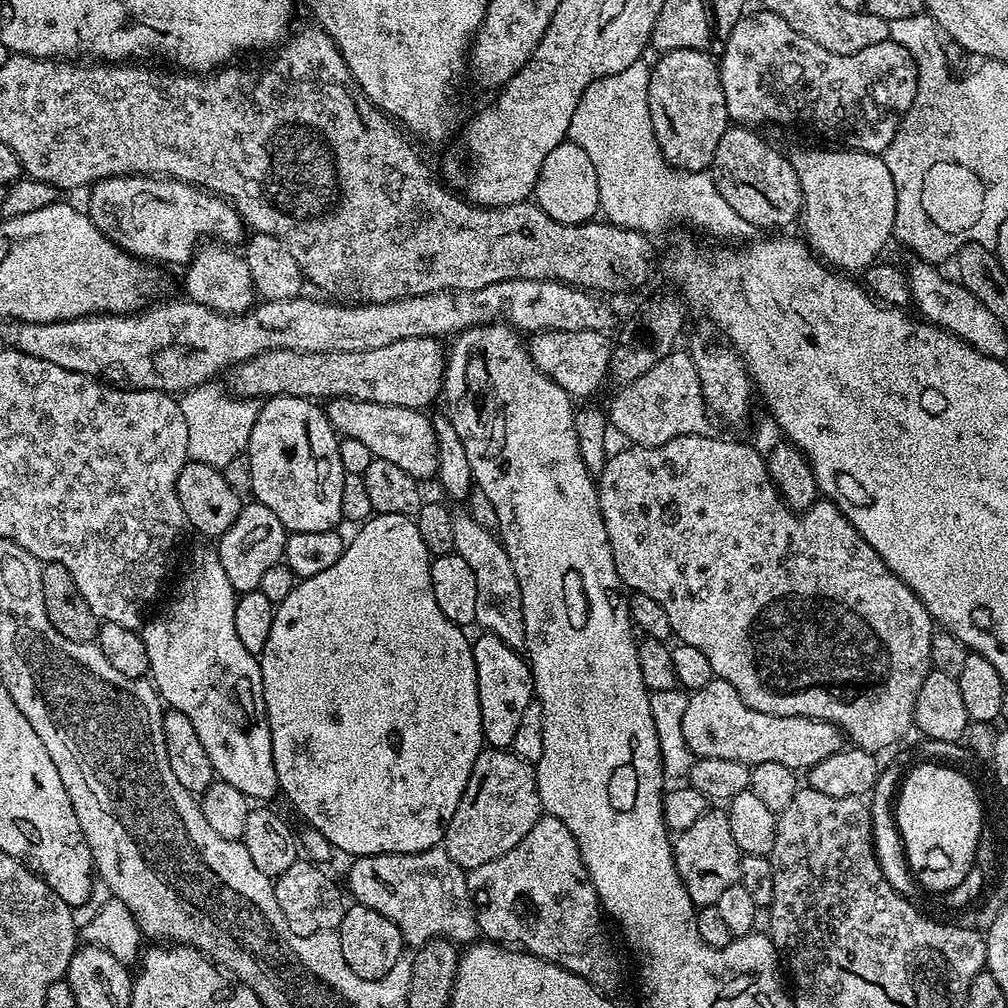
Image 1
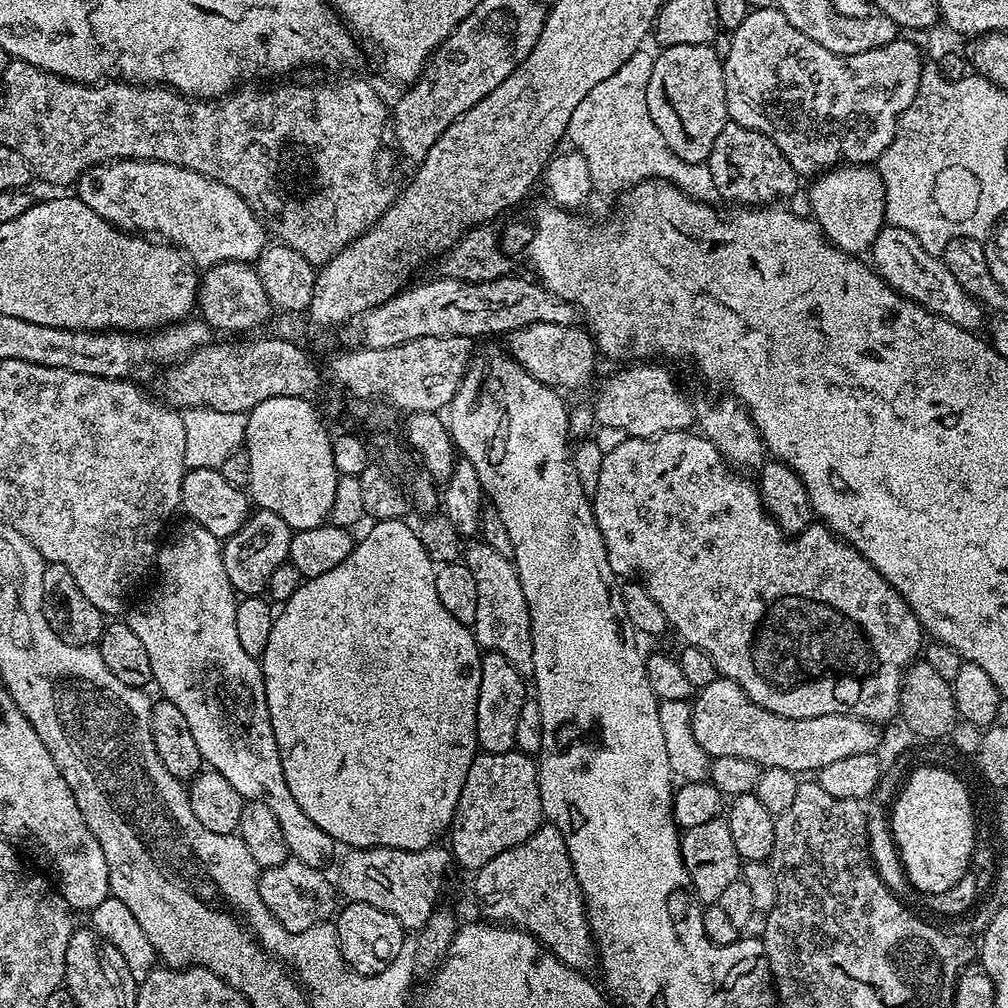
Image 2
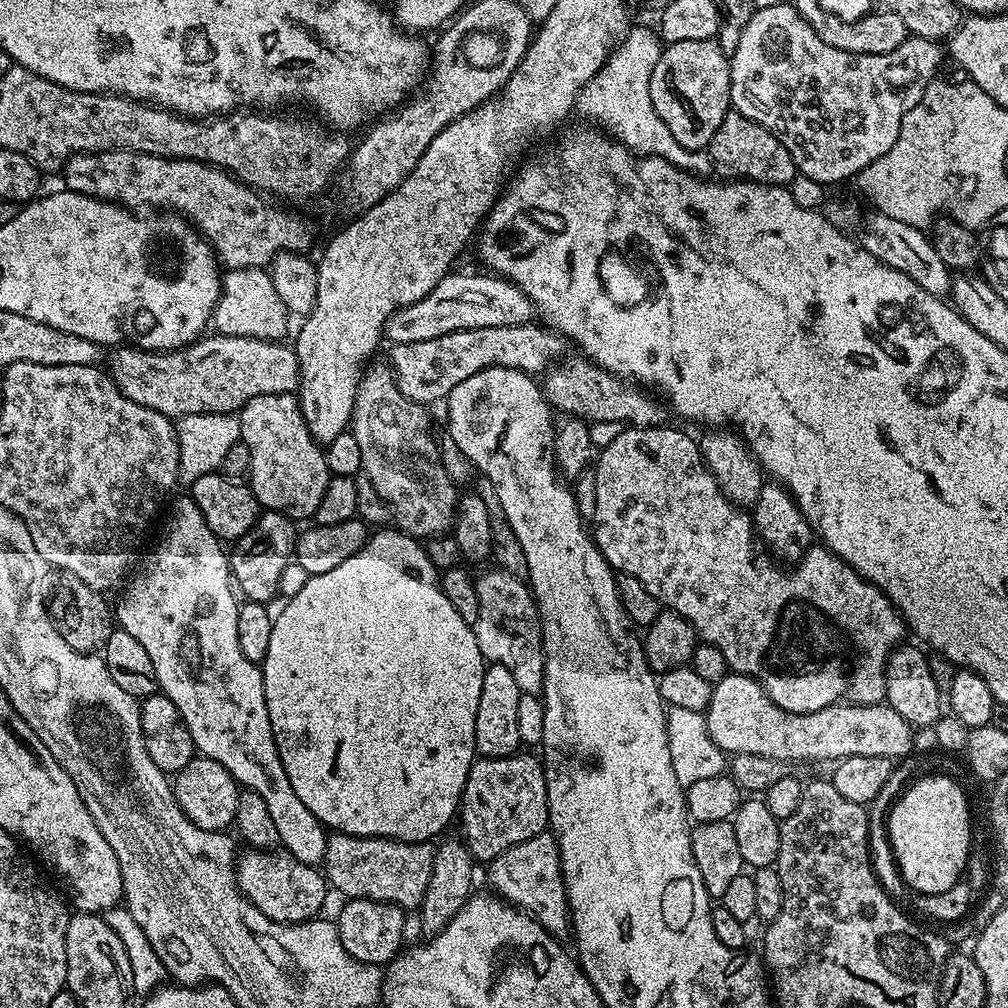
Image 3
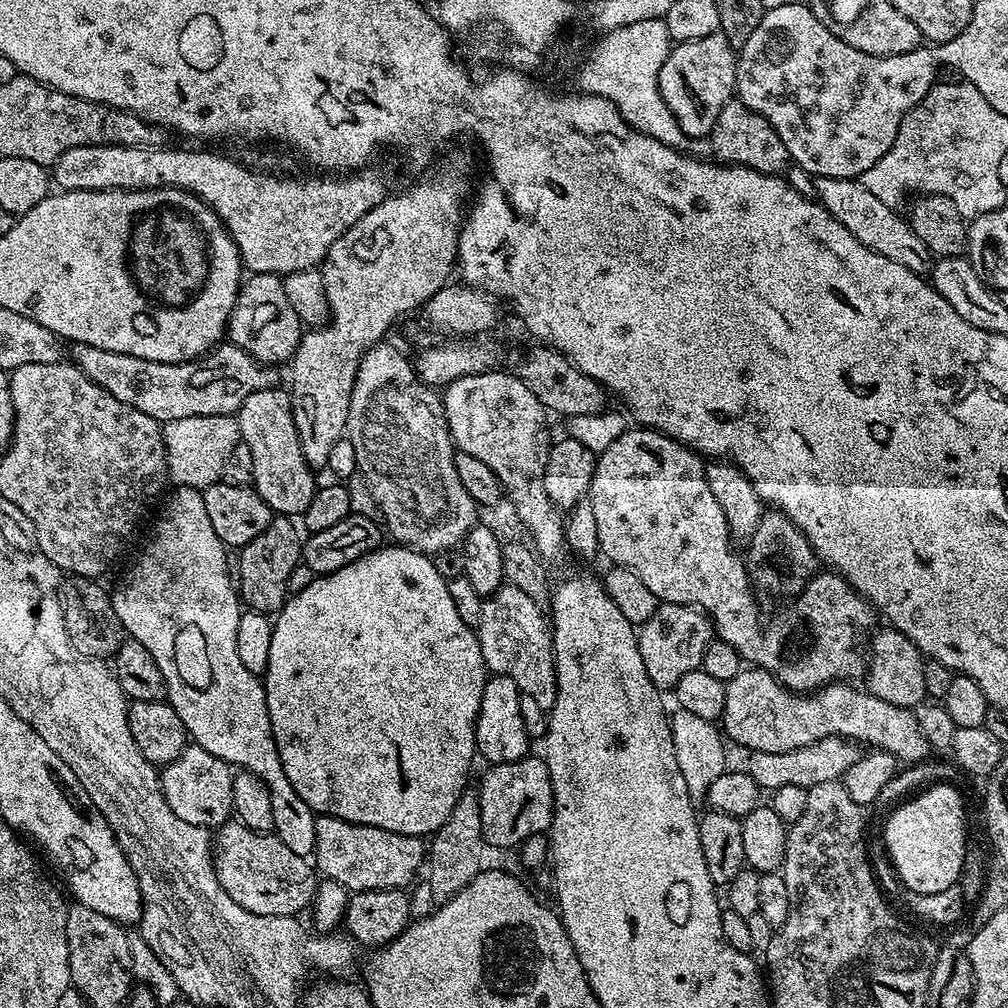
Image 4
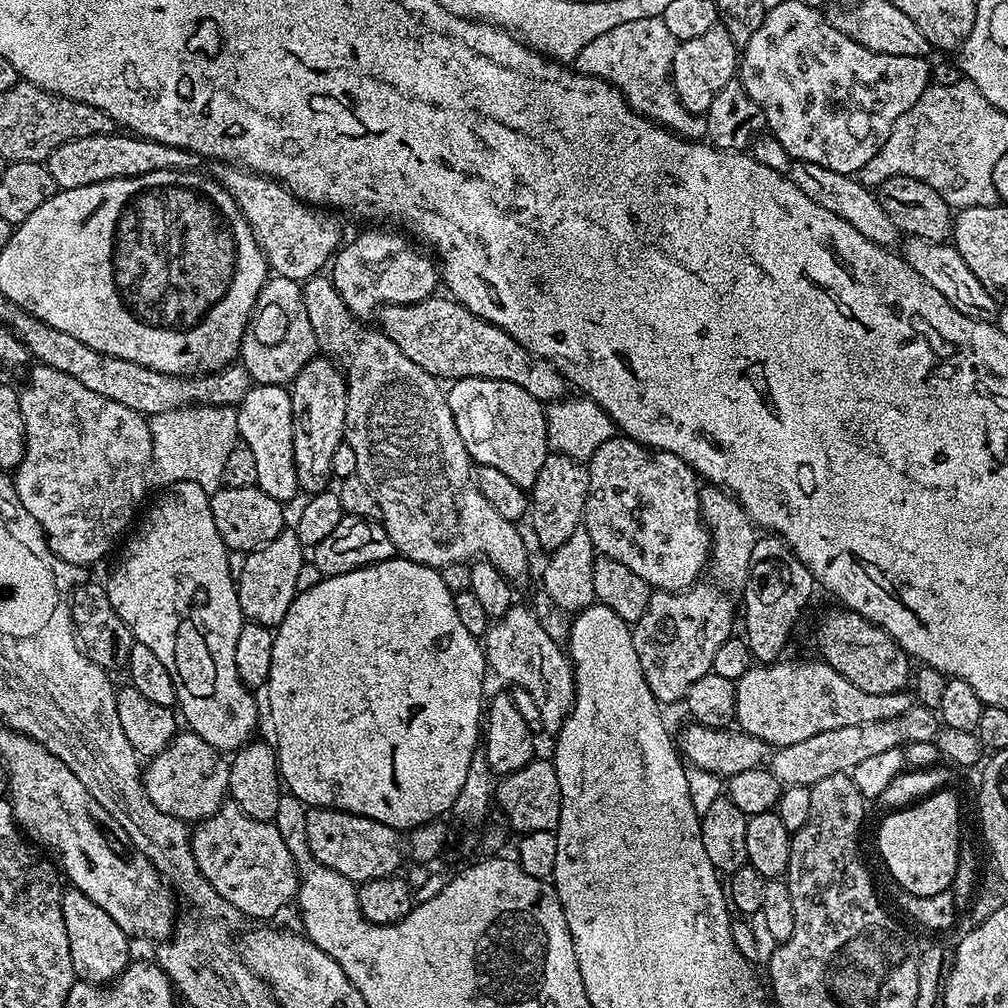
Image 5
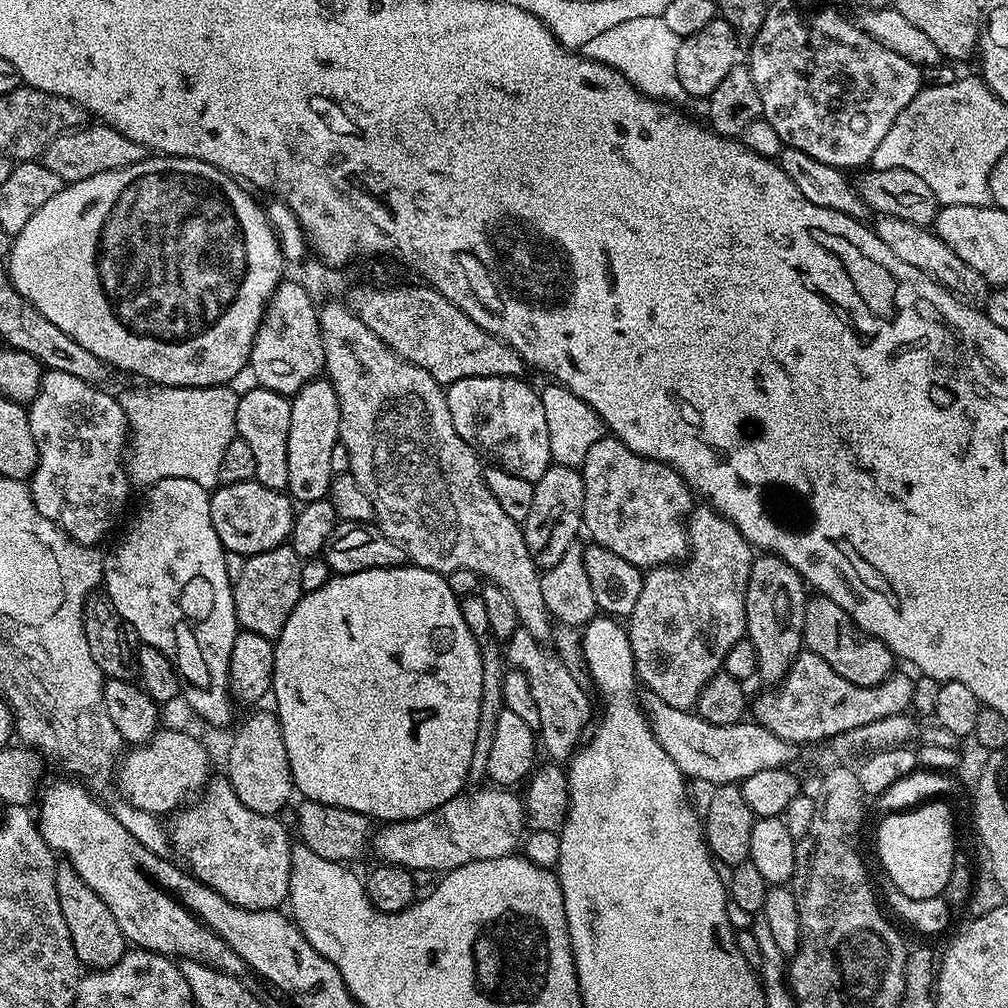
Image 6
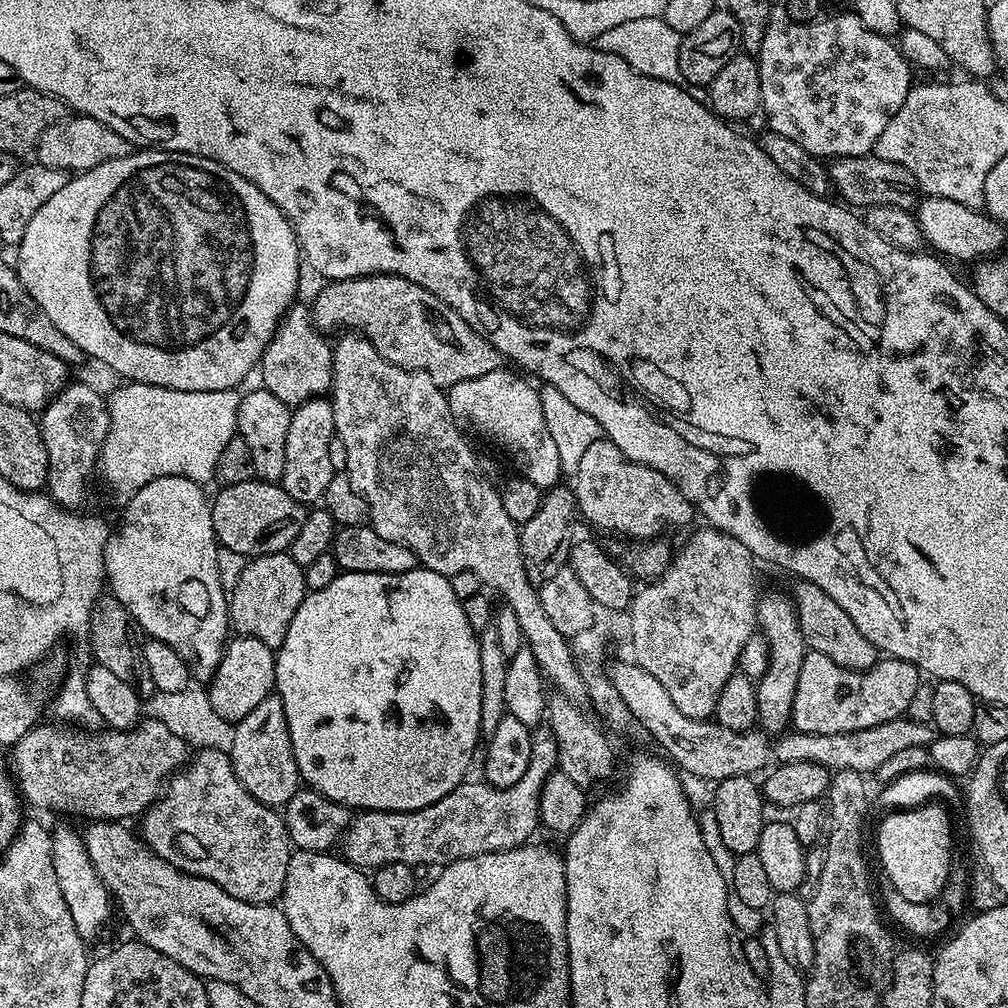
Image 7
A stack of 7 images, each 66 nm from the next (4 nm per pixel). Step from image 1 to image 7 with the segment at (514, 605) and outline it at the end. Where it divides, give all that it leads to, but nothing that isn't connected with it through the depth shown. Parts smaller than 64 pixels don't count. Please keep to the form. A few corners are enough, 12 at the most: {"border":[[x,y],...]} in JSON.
{"border":[[546,700],[559,771],[582,789],[612,772],[609,737],[581,705]]}

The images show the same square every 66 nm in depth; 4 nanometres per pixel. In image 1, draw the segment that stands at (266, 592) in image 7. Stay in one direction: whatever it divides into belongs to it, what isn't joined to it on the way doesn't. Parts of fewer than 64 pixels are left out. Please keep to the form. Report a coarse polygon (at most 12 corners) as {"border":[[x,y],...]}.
{"border":[[245,503],[218,537],[238,594],[281,563],[289,531],[266,506]]}

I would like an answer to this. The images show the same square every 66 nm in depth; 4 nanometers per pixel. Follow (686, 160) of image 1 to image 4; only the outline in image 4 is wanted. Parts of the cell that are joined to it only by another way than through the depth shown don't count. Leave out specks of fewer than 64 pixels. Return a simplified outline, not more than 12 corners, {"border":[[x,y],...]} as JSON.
{"border":[[719,32],[679,42],[661,68],[688,137],[709,135],[736,90],[737,49]]}

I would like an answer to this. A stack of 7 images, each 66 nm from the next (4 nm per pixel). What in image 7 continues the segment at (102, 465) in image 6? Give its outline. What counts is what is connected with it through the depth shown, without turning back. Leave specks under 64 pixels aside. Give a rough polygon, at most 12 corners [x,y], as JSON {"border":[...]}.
{"border":[[69,383],[38,423],[47,495],[79,509],[108,433],[107,399]]}

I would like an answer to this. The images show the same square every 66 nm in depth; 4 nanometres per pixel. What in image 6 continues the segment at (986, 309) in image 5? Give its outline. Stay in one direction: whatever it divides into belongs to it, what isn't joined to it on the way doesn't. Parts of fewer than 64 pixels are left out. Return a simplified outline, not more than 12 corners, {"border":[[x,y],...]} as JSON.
{"border":[[877,215],[874,231],[902,262],[961,298],[984,279],[931,227]]}

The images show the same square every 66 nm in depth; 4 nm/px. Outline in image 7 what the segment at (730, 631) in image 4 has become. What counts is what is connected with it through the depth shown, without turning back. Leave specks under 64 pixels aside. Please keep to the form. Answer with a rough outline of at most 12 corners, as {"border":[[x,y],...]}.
{"border":[[607,438],[570,487],[581,517],[648,540],[694,516],[670,478]]}

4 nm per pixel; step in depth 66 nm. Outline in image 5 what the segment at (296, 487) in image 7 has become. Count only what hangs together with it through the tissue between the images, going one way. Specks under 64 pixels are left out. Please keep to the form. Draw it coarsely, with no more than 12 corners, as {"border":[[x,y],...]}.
{"border":[[317,358],[290,391],[300,492],[327,492],[348,383]]}

